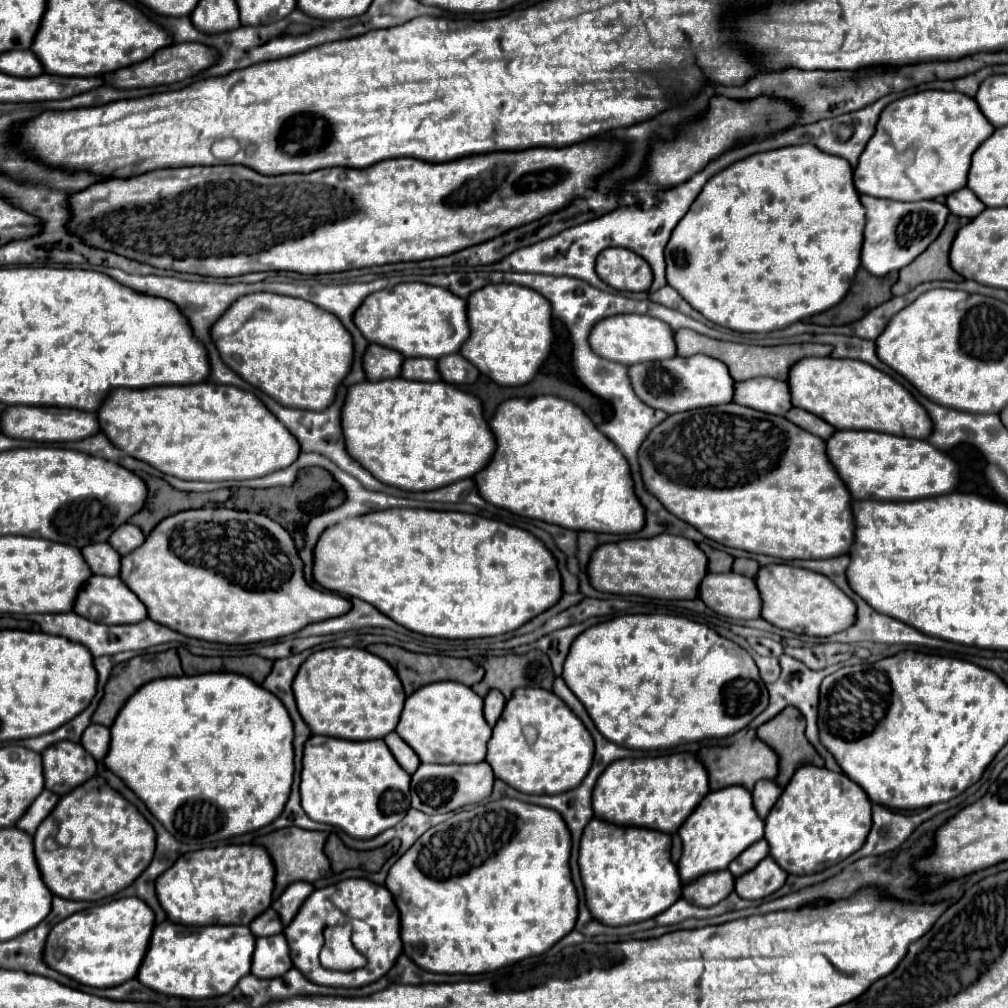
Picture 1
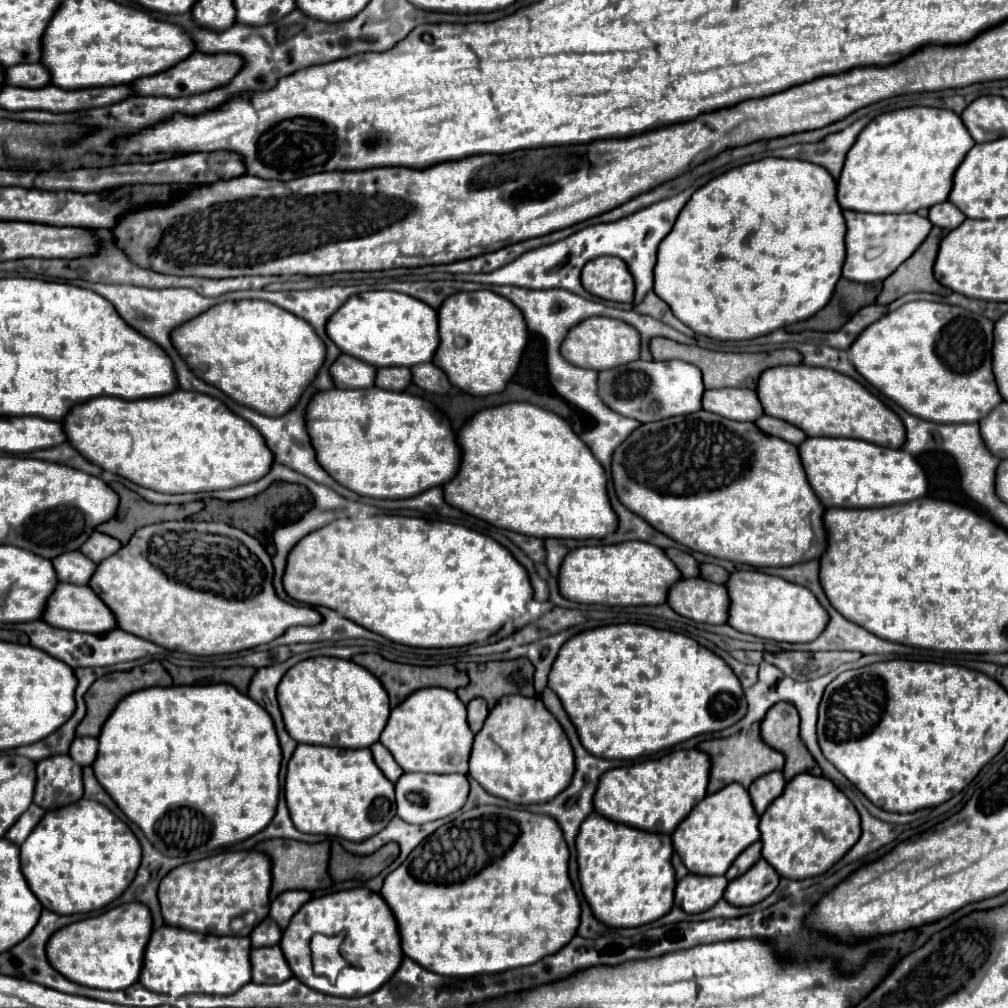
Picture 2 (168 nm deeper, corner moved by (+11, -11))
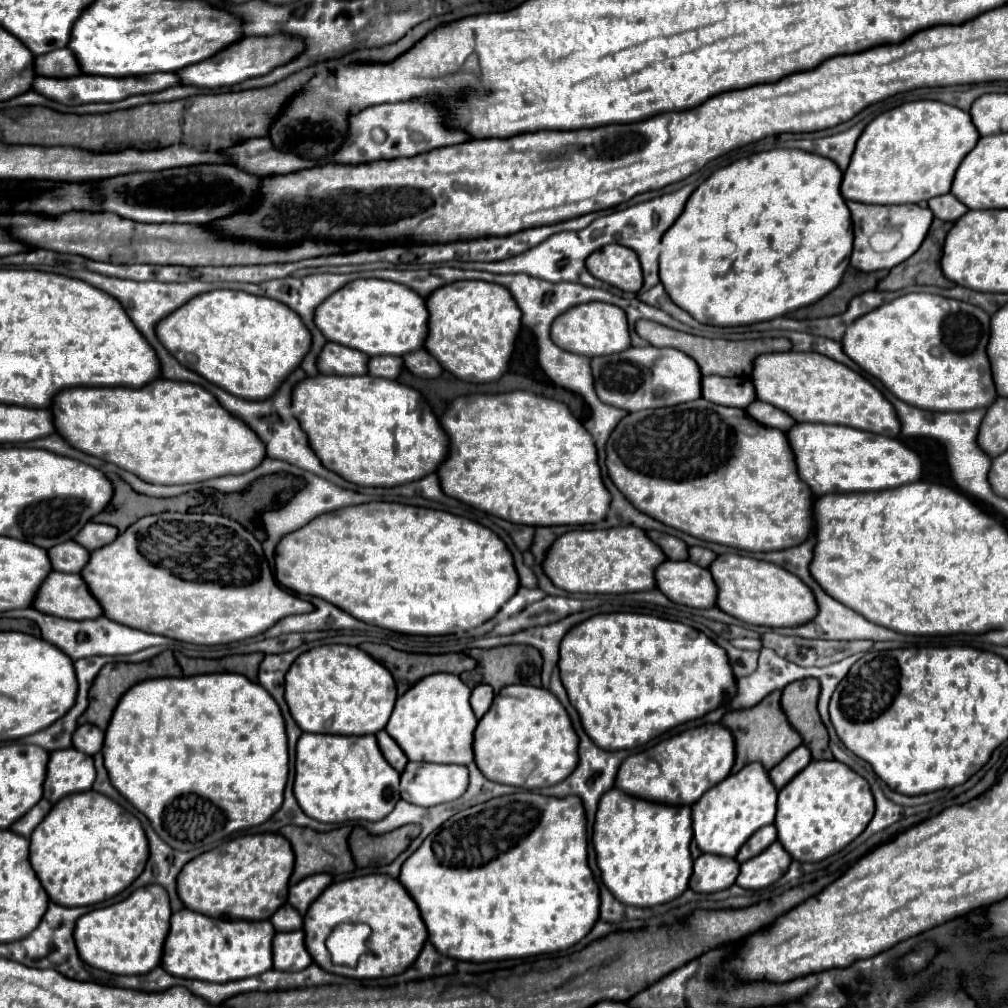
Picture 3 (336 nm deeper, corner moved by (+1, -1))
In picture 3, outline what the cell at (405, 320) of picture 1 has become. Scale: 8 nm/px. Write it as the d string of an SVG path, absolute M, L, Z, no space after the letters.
M378 278L352 280L316 308L316 326L330 342L344 344L368 356L406 356L422 350L428 338L428 320L426 298L404 284Z

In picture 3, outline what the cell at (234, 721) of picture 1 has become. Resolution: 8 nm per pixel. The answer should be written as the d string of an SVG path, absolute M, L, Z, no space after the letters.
M202 674L188 676L188 678L154 678L154 680L138 682L120 698L114 710L114 716L110 720L110 726L106 728L102 754L104 754L104 766L110 774L112 786L152 822L152 828L166 844L174 844L174 850L196 850L196 848L220 842L238 830L246 830L266 822L282 806L284 786L288 780L288 742L286 742L282 712L278 710L278 704L274 702L274 698L270 698L270 694L262 690L262 686L250 682L242 674L230 674L230 676Z

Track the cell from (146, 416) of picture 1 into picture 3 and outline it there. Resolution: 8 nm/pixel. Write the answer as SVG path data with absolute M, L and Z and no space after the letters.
M158 378L154 382L150 382L144 388L126 388L126 387L76 387L62 390L52 404L52 414L54 414L54 424L60 436L66 436L66 442L72 442L74 448L92 454L96 458L102 458L106 462L116 464L122 470L128 470L132 474L136 474L138 478L142 478L144 482L150 484L192 484L192 482L204 482L210 478L218 478L218 476L228 476L228 474L244 474L254 470L258 464L262 464L262 460L266 458L266 446L262 446L262 442L258 442L258 434L254 434L254 430L250 430L250 426L246 426L246 422L242 422L238 416L234 414L226 414L226 410L222 410L222 404L214 398L214 394L206 392L204 388L192 384L192 382L176 382L176 380L166 380L166 378Z

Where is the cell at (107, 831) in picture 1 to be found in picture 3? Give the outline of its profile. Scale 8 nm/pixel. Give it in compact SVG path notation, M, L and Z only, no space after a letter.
M94 790L70 794L56 802L54 810L50 810L50 814L46 814L42 820L42 826L38 826L38 830L34 830L30 836L30 864L38 880L44 880L44 890L48 892L50 900L58 902L60 906L90 906L116 896L130 886L138 874L142 874L146 860L148 842L138 818L112 798Z

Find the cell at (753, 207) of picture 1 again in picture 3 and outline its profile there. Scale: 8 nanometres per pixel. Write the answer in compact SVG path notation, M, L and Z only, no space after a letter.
M768 150L754 154L750 158L740 158L732 162L726 168L716 170L708 180L704 180L688 198L684 212L680 218L670 226L670 230L662 238L662 254L660 254L660 282L664 284L668 296L672 298L674 304L678 304L682 310L686 310L690 316L694 316L702 324L710 326L746 326L746 324L756 324L756 322L766 322L774 320L778 316L784 316L788 312L794 312L798 308L810 306L824 298L828 292L832 292L842 276L844 270L848 268L848 258L852 250L852 218L850 210L846 206L846 200L840 194L840 182L842 182L842 172L838 170L836 162L810 154L804 150Z

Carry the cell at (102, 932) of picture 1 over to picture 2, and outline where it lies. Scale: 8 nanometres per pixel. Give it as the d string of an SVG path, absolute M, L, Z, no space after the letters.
M128 902L110 908L100 916L84 918L60 928L48 942L46 952L50 964L76 984L100 990L124 990L138 982L150 934L152 916L148 906L142 902Z

